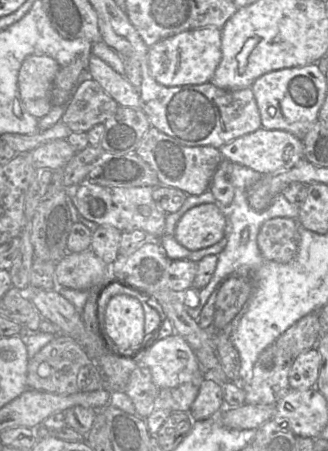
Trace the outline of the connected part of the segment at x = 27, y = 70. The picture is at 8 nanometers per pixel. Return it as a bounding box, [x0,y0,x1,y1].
[18,54,60,119]

